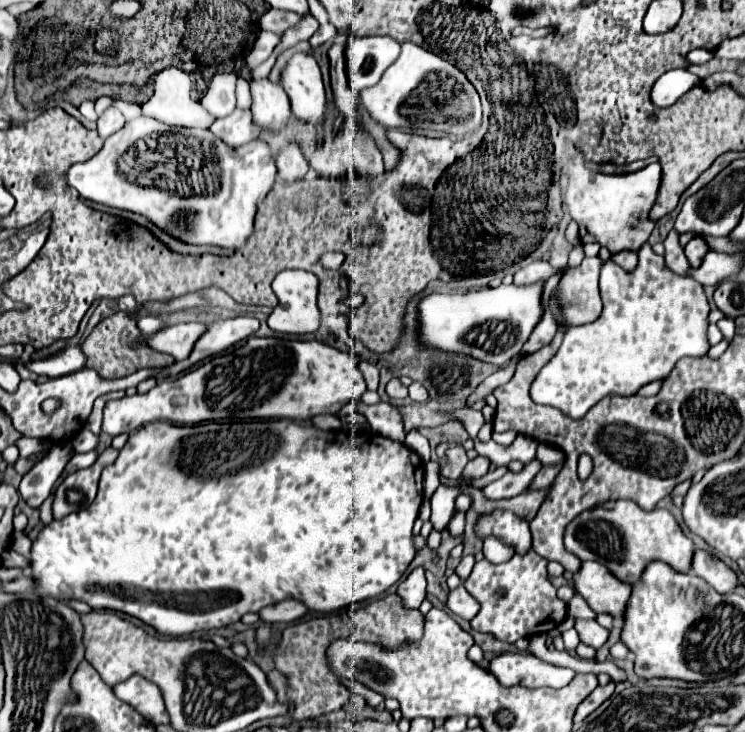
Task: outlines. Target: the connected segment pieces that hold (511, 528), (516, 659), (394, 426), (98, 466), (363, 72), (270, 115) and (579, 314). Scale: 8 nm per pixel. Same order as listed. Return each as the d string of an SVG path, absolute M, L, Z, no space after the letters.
M494 510L488 514L480 514L478 522L474 526L474 534L480 540L494 536L502 544L512 546L514 554L526 554L530 550L530 542L532 542L528 522L508 510Z
M500 654L490 662L490 672L502 682L502 686L526 686L526 688L562 688L572 678L574 672L557 667L530 654Z
M362 402L349 403L336 415L342 417L353 412L366 416L370 428L376 434L402 442L402 414L398 412L394 404L390 402L380 402L374 405L366 405Z
M108 446L96 458L96 462L92 466L68 474L56 490L56 496L52 502L52 516L56 520L60 520L60 518L68 516L70 512L78 512L78 510L84 510L86 506L90 506L92 500L96 498L102 468L108 466L110 462L114 462L116 456L118 456L118 450Z
M390 36L350 38L346 46L346 74L350 88L360 92L374 86L398 58L400 44Z
M270 78L250 80L254 122L264 130L280 130L290 116L290 100L280 84Z
M584 258L580 266L568 268L558 284L558 296L562 300L562 312L568 324L594 322L602 312L598 300L598 268L602 258Z

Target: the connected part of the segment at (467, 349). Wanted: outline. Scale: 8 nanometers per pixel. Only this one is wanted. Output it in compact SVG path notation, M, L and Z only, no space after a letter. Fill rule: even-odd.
M544 282L530 286L482 288L466 294L430 294L420 304L420 340L422 344L446 352L470 354L478 360L504 366L512 356L520 354L524 342L544 314L542 306Z

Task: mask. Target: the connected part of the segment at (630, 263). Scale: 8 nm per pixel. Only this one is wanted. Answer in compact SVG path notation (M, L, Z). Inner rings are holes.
M622 250L618 254L612 254L610 260L614 260L618 266L624 266L626 270L630 270L630 268L634 268L638 264L638 258L636 258L634 250Z

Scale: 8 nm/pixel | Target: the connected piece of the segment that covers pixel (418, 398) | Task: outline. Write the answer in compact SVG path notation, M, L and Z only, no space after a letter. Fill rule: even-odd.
M412 382L412 384L408 386L408 396L410 396L414 402L418 402L418 404L422 404L422 402L428 400L428 392L426 392L426 388L420 386L418 382Z

